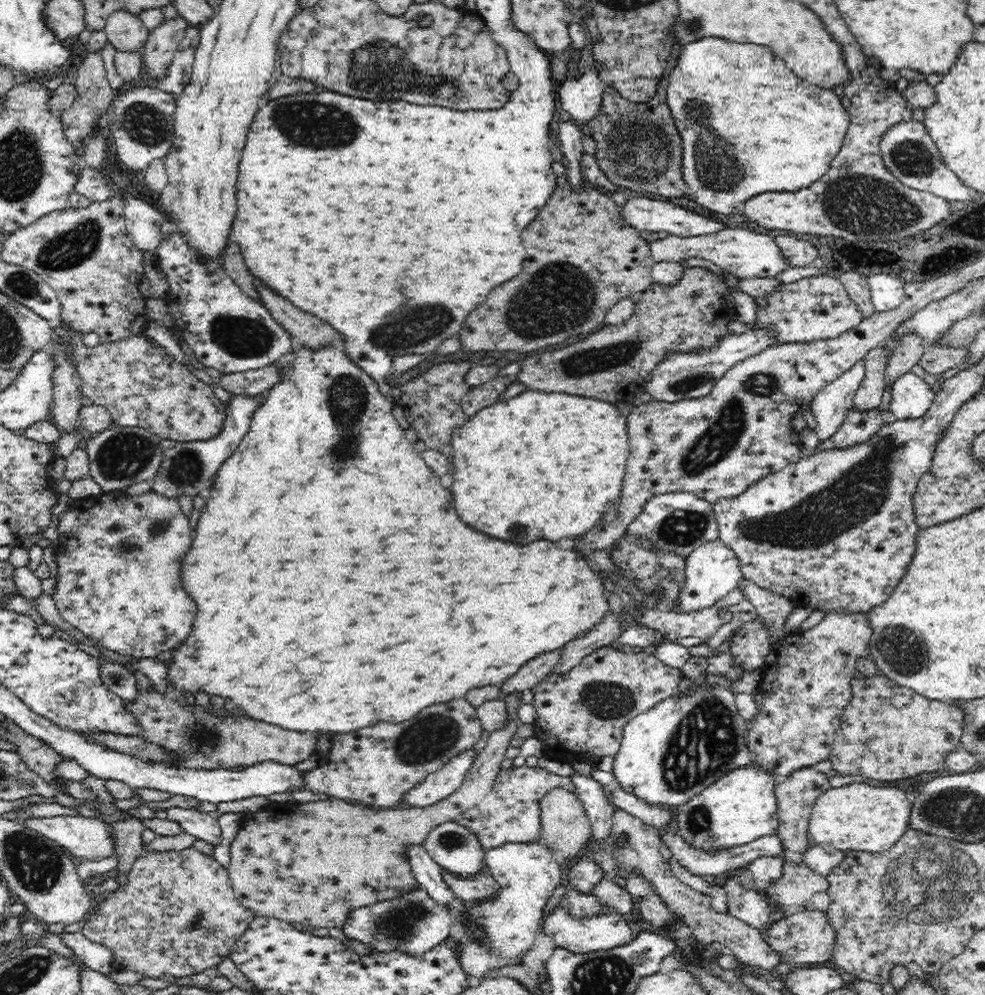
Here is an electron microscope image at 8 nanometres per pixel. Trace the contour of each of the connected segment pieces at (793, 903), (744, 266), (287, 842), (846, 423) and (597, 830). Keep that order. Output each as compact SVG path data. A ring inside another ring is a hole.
M785 863L782 866L782 876L766 886L764 895L767 900L777 904L777 910L783 915L801 908L810 907L811 898L816 892L827 891L828 879L815 873L806 865Z
M728 228L718 230L714 235L681 238L670 235L663 240L656 240L649 244L654 262L681 260L690 261L692 257L704 258L728 272L742 278L776 278L780 272L788 268L788 259L782 255L775 244L775 238L770 234L761 234L742 230L742 228Z
M514 692L514 694L508 694L502 698L506 703L508 710L508 724L496 732L489 734L487 738L486 746L477 754L477 758L468 770L466 778L462 785L454 792L450 794L447 798L440 800L438 803L420 808L420 807L408 807L408 808L398 808L396 806L392 807L374 807L369 806L368 808L362 807L356 802L348 802L338 798L332 798L331 800L320 800L318 802L306 802L306 803L286 803L286 804L276 804L268 805L263 810L258 810L256 812L250 812L242 814L243 826L240 829L240 832L236 834L236 838L230 843L230 862L227 867L229 883L234 889L234 896L240 904L243 904L247 909L253 911L253 913L258 917L274 917L278 920L283 920L286 922L300 922L302 924L310 924L317 928L326 928L334 933L338 933L341 926L346 922L349 912L352 912L354 909L363 907L364 905L370 905L376 901L381 901L382 899L392 899L397 897L402 891L409 891L410 888L420 888L420 884L417 884L417 880L414 878L414 875L411 871L410 863L408 862L405 846L410 843L412 845L423 845L423 840L428 836L434 826L442 824L444 821L453 820L453 818L461 813L464 809L469 809L473 807L474 804L478 804L483 799L483 796L486 796L487 792L490 792L490 789L495 784L496 777L498 776L500 770L500 764L502 760L505 759L506 750L510 746L510 741L512 736L517 733L517 729L520 725L518 718L518 708L522 706L521 694Z
M851 408L834 436L830 436L817 447L819 450L830 450L862 444L870 436L876 435L876 432L882 427L884 427L884 416L882 416L880 408L870 408L869 411L858 411L857 408Z
M574 773L569 779L577 786L577 796L582 803L591 824L591 838L602 842L608 838L613 825L613 814L616 809L610 803L610 794L593 777Z

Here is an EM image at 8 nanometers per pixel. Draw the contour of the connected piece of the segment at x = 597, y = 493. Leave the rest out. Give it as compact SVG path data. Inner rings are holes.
M526 390L517 396L504 402L498 401L486 408L479 410L474 416L454 430L451 438L452 452L450 454L452 468L452 498L454 508L462 522L472 526L474 530L488 534L492 538L514 542L514 544L530 544L538 538L548 542L558 542L560 538L574 538L584 532L588 532L613 505L615 499L621 496L623 487L623 474L630 456L629 439L627 438L626 417L620 413L614 403L594 400L594 398L582 398L582 396L570 396L564 392L538 392L537 390Z

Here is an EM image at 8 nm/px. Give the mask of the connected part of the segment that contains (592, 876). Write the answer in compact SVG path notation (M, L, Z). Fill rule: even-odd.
M579 855L571 862L567 879L569 888L582 894L592 894L594 887L604 879L604 873L602 873L600 865L594 859L590 859L586 855L583 857Z

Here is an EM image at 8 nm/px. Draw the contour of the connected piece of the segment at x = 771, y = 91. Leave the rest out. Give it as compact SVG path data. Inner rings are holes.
M704 37L698 42L686 44L686 46L682 46L680 56L678 56L667 80L666 103L670 107L670 112L674 116L674 122L678 126L677 129L682 139L682 171L688 193L704 208L710 208L712 212L720 212L720 214L732 214L738 203L744 203L756 195L766 192L797 192L817 182L828 173L830 162L838 154L850 124L848 109L842 105L840 98L832 90L826 90L826 88L814 86L806 80L800 80L796 74L792 74L782 64L782 60L778 60L772 54L770 48L758 46L758 44L738 44L738 42L732 42L722 37Z

